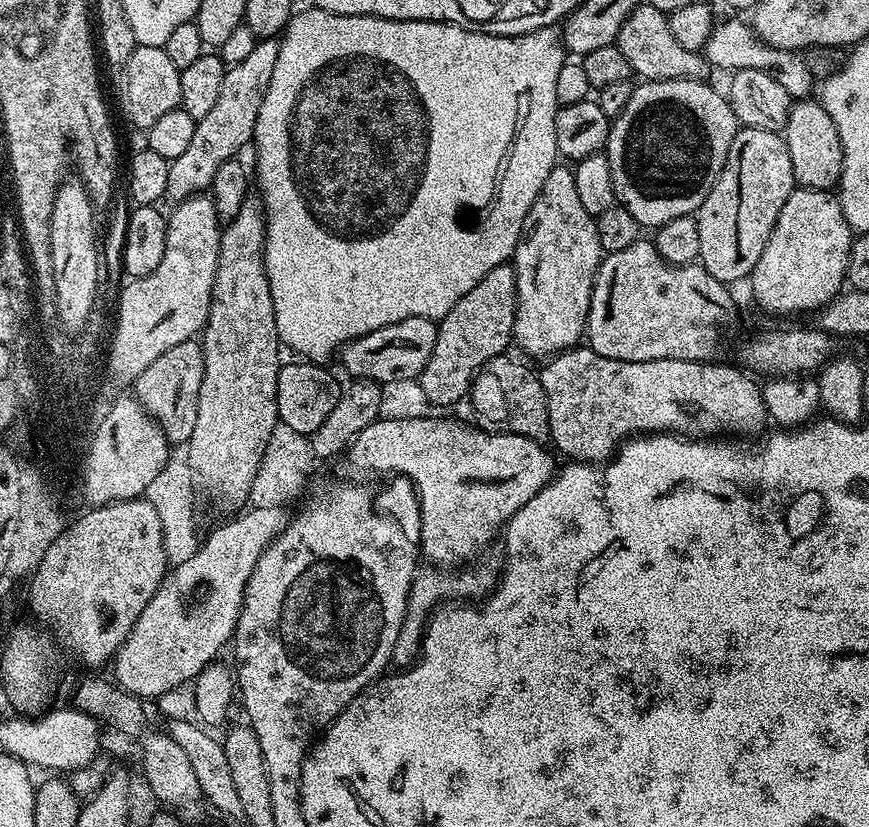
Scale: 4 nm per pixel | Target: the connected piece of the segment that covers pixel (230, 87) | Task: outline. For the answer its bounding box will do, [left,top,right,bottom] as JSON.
[166,39,279,201]

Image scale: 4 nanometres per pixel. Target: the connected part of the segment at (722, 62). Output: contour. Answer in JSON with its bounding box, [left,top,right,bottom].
[703,19,814,101]

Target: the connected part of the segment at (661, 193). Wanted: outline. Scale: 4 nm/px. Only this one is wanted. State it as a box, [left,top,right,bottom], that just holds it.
[606,80,738,230]

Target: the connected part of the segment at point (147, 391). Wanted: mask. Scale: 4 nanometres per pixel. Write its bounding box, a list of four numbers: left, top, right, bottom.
[134,340,204,445]

